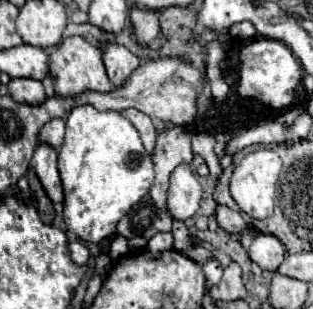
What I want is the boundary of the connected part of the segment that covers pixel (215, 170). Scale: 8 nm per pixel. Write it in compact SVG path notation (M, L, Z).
M204 133L202 135L192 135L194 153L198 153L198 155L202 155L206 159L206 163L210 167L210 173L214 177L220 177L222 167L220 167L220 161L218 161L216 153L214 153L214 145L216 145L216 139L212 135L204 135Z

